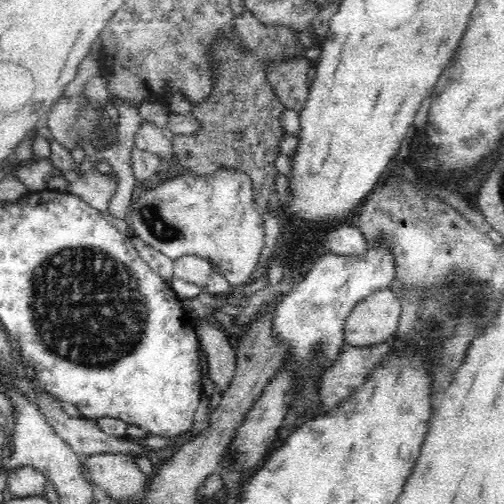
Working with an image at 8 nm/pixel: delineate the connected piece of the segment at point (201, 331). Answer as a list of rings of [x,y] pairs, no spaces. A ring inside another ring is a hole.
[[[195,317],[195,332],[202,351],[208,359],[209,377],[219,392],[225,391],[234,378],[237,368],[237,355],[234,346],[228,343],[224,332],[216,330],[208,320]]]

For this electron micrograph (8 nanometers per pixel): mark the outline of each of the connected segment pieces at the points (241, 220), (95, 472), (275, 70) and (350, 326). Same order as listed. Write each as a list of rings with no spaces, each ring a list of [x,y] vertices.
[[[218,170],[208,178],[188,172],[168,178],[146,190],[131,204],[127,220],[133,234],[149,248],[164,254],[172,261],[188,255],[208,259],[218,266],[217,271],[228,279],[231,286],[244,286],[253,281],[252,274],[256,272],[260,254],[264,250],[262,213],[255,209],[251,198],[251,179],[243,172]]]
[[[94,454],[84,458],[84,463],[94,477],[94,484],[115,500],[130,500],[136,493],[145,491],[150,482],[132,456]]]
[[[301,57],[287,62],[274,62],[266,74],[276,96],[287,110],[302,114],[309,95],[308,74],[316,70],[314,60]]]
[[[390,287],[372,291],[362,298],[344,320],[343,342],[370,346],[391,340],[397,334],[402,304]]]

